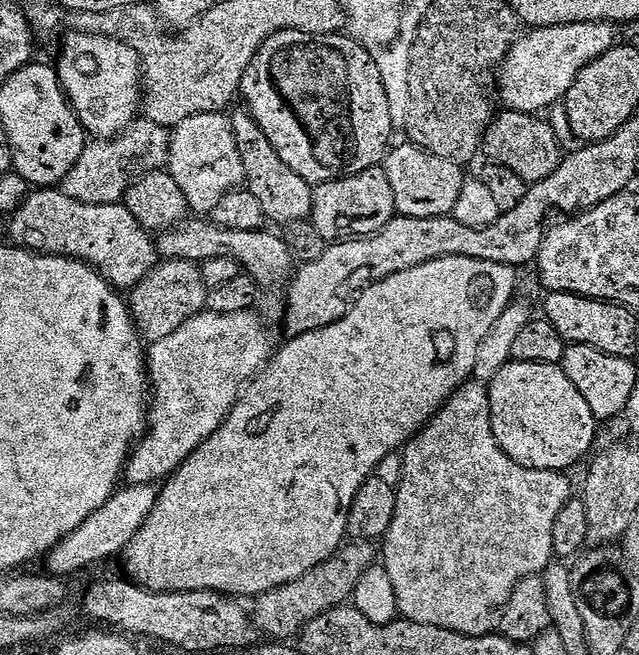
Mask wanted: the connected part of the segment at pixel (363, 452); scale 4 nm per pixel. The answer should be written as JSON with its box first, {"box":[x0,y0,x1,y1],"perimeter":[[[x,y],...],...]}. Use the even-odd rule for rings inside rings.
{"box":[122,256,517,598],"perimeter":[[[465,256],[426,262],[369,286],[338,322],[310,334],[291,337],[287,341],[289,344],[280,353],[277,351],[263,371],[245,387],[240,399],[224,419],[223,426],[210,439],[202,442],[202,446],[198,446],[198,450],[194,450],[194,454],[182,462],[180,469],[163,481],[150,518],[146,518],[142,530],[134,534],[134,542],[130,542],[130,546],[126,546],[122,553],[123,575],[132,583],[152,592],[214,591],[232,598],[255,598],[286,582],[294,582],[294,578],[329,560],[345,543],[350,506],[362,482],[366,482],[379,469],[376,467],[395,448],[396,451],[403,449],[472,376],[480,344],[516,296],[516,272],[517,269],[510,264],[495,264]]]}

